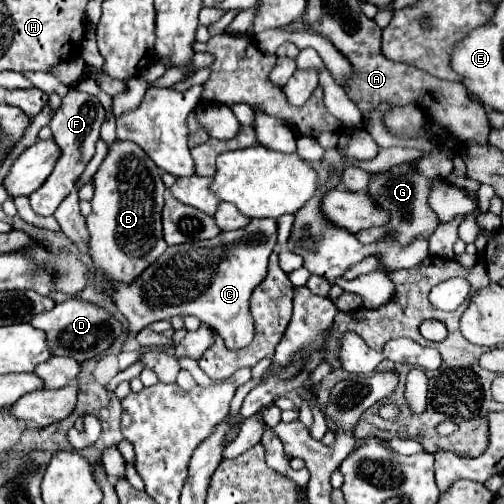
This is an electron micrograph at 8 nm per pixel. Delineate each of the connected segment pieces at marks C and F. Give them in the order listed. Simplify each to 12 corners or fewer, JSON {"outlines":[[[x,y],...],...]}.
{"outlines":[[[274,219],[168,247],[112,293],[128,335],[194,315],[254,337]],[[70,91],[50,121],[62,149],[52,175],[30,195],[54,215],[92,159],[104,107]]]}

